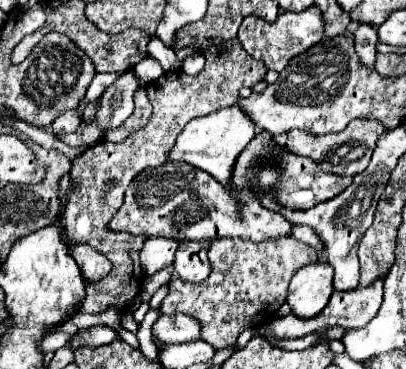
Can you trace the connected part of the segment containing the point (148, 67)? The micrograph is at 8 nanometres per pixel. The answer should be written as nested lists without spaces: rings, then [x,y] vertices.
[[[146,56],[144,60],[140,60],[132,68],[132,72],[140,78],[140,82],[152,82],[152,80],[156,80],[156,78],[160,78],[164,74],[160,62],[156,58],[152,58],[152,56]]]

